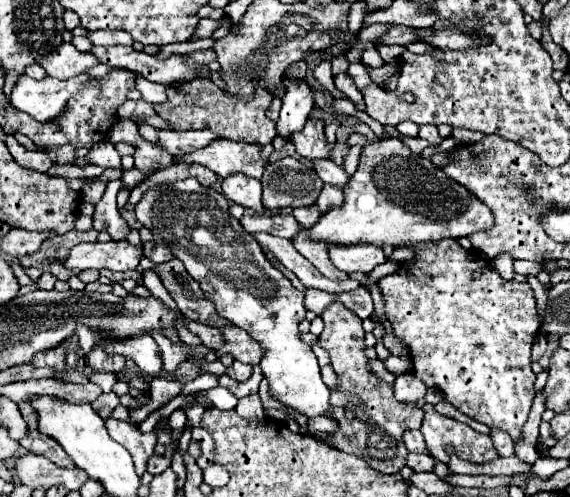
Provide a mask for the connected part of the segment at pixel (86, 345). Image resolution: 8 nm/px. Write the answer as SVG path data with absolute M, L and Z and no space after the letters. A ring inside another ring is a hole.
M82 324L78 325L76 333L79 337L79 346L84 353L85 363L88 365L87 354L96 345L96 337L90 332L90 330L88 330L88 328L86 328L86 326L82 326Z

